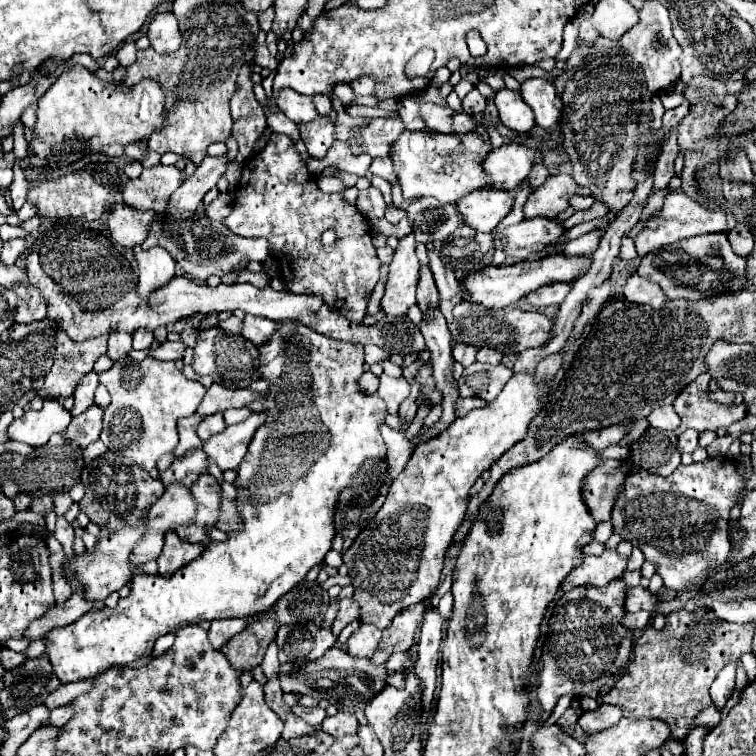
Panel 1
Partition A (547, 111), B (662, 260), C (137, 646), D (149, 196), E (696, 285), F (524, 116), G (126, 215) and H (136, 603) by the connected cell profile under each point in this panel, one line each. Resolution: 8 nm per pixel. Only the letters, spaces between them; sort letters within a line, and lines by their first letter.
A
B E
C H
D
F
G

